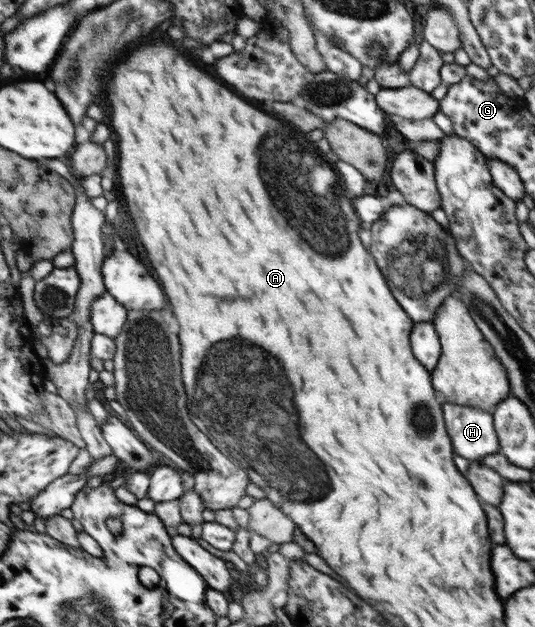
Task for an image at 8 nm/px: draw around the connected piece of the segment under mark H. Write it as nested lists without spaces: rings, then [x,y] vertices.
[[[443,400],[443,421],[457,455],[465,459],[481,459],[499,451],[491,411]]]

